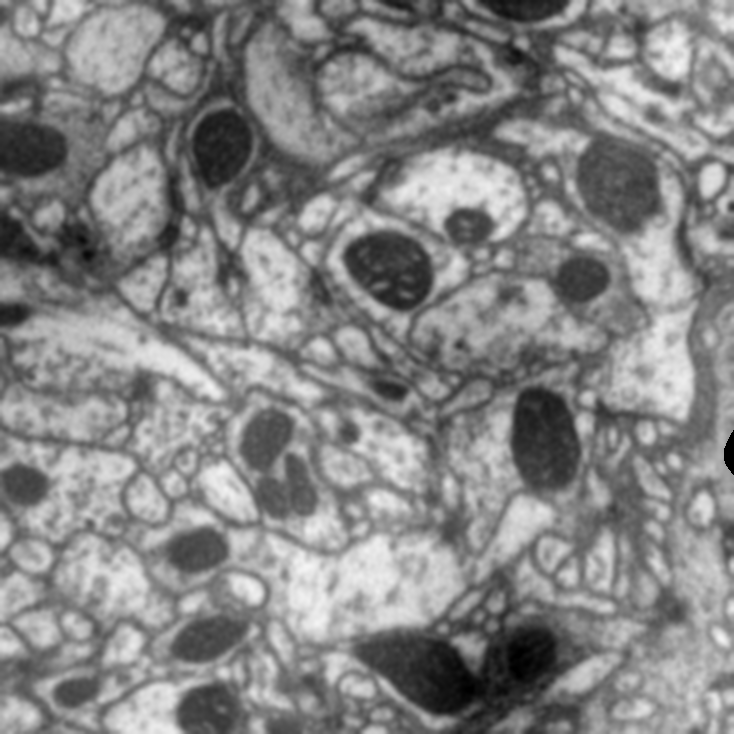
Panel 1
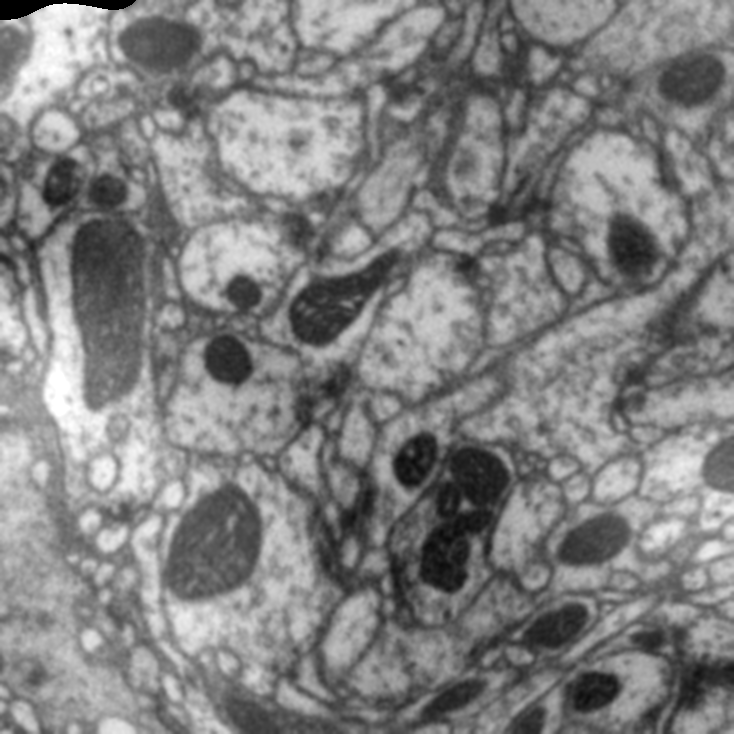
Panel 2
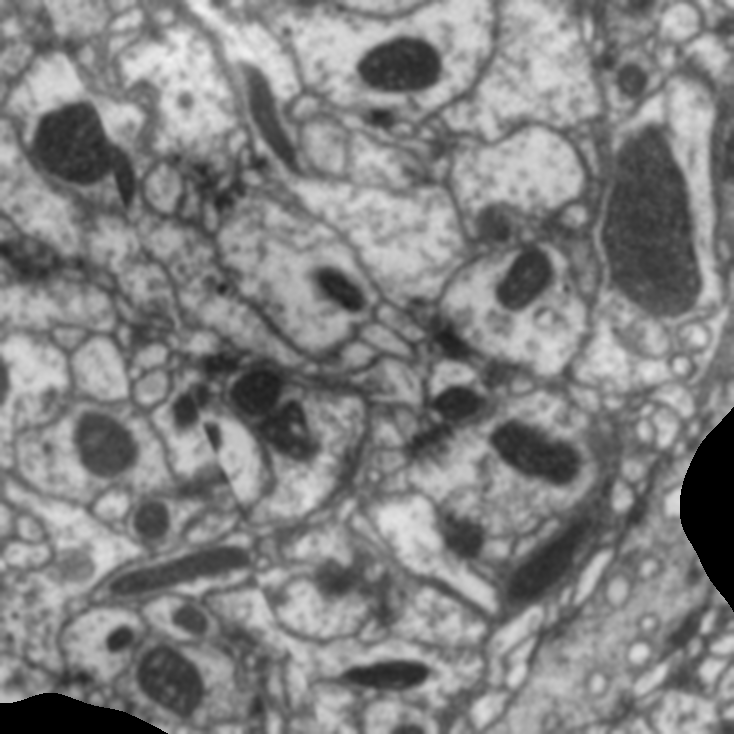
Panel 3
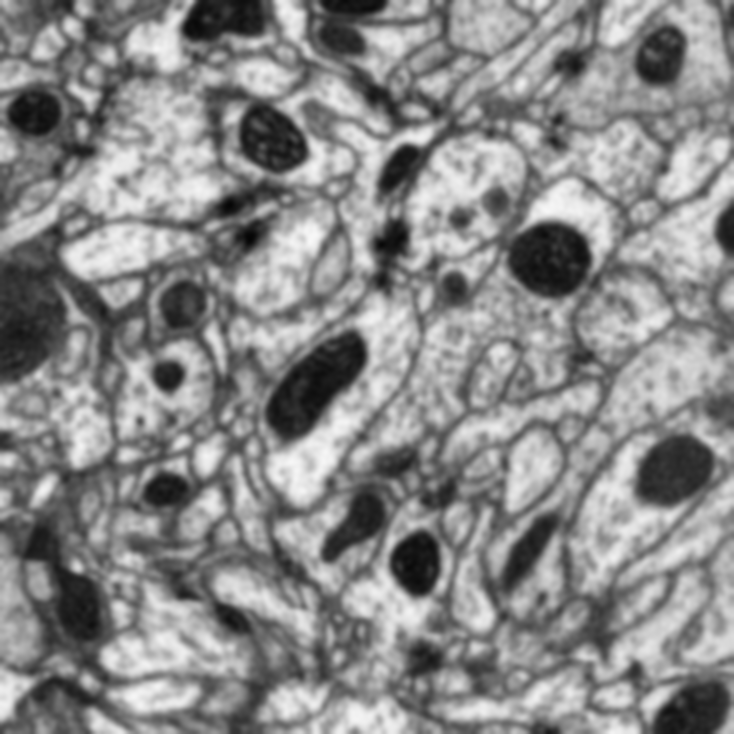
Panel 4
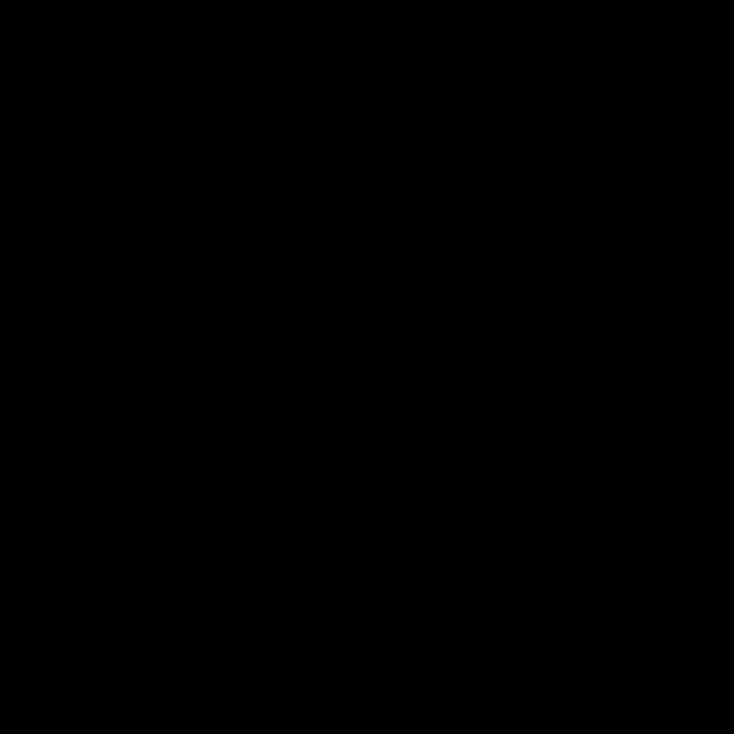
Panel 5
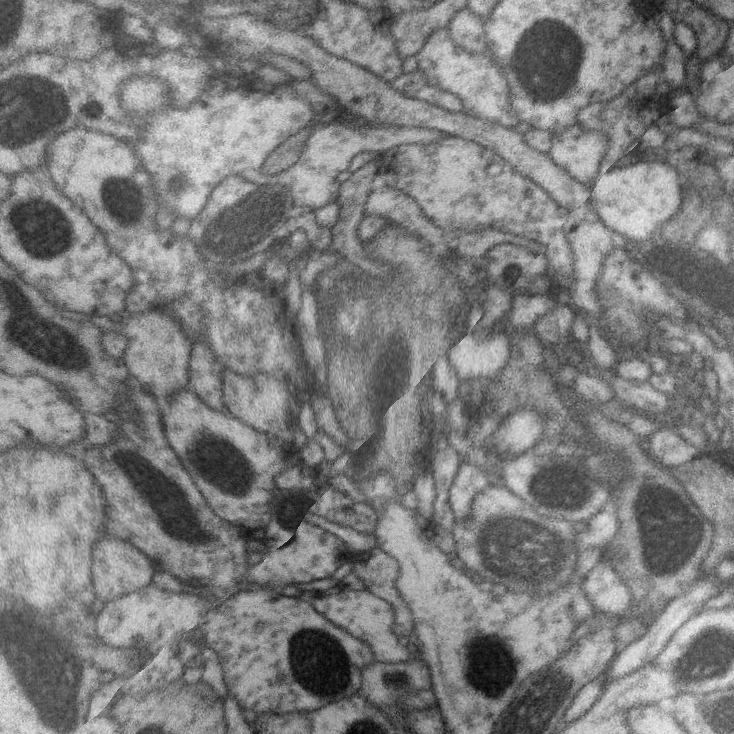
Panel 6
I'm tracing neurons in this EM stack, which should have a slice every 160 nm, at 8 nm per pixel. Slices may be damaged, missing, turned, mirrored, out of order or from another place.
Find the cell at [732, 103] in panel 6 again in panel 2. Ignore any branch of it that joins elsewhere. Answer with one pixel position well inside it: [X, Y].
[53, 132]

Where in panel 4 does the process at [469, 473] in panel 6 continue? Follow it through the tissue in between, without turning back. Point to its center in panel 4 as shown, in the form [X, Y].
[206, 456]

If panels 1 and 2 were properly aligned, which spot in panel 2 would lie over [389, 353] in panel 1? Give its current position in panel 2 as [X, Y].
[343, 397]

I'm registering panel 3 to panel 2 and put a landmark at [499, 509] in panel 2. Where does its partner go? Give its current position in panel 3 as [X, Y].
[236, 423]

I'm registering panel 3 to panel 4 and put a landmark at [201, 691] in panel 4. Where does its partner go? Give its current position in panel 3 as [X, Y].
[478, 607]

